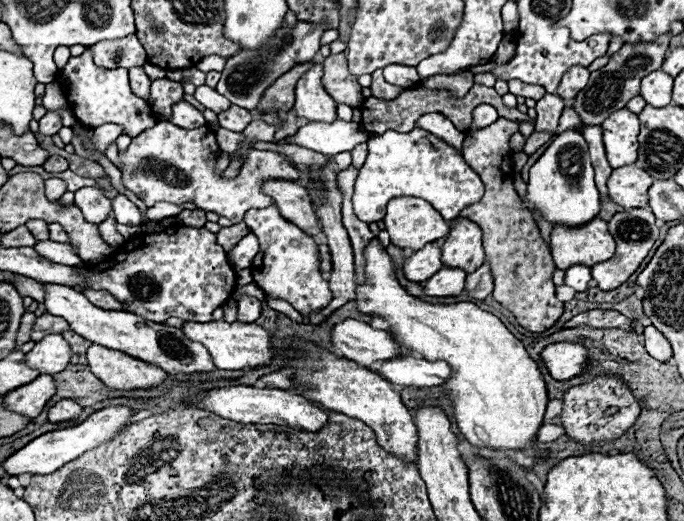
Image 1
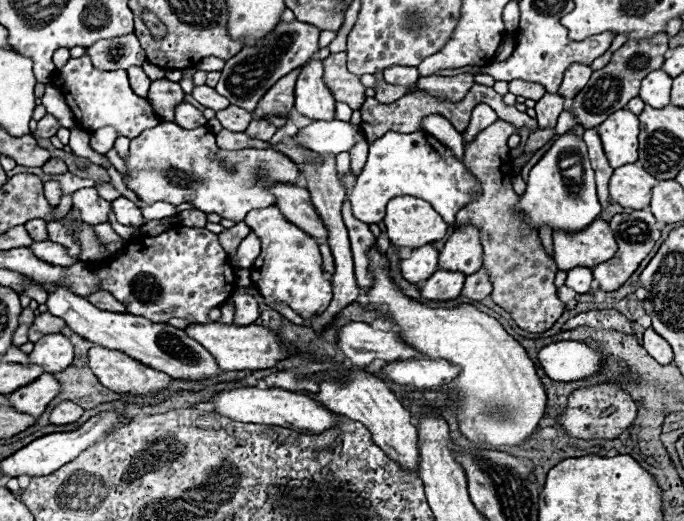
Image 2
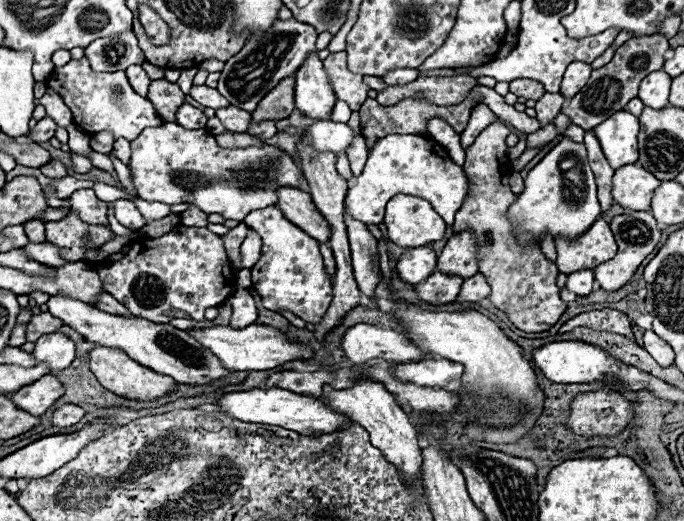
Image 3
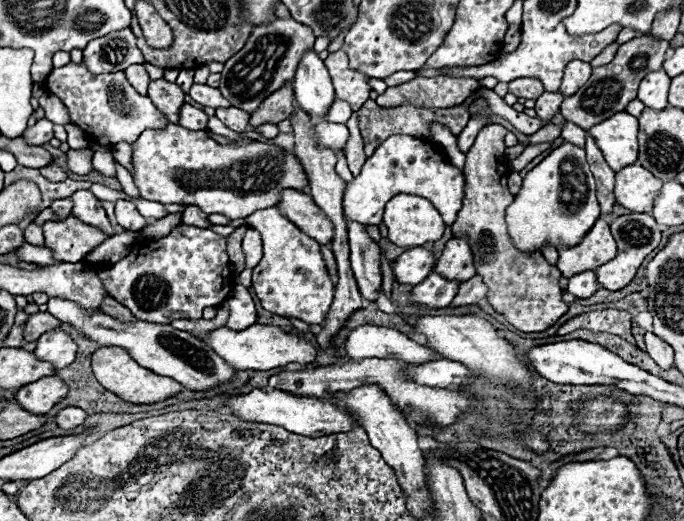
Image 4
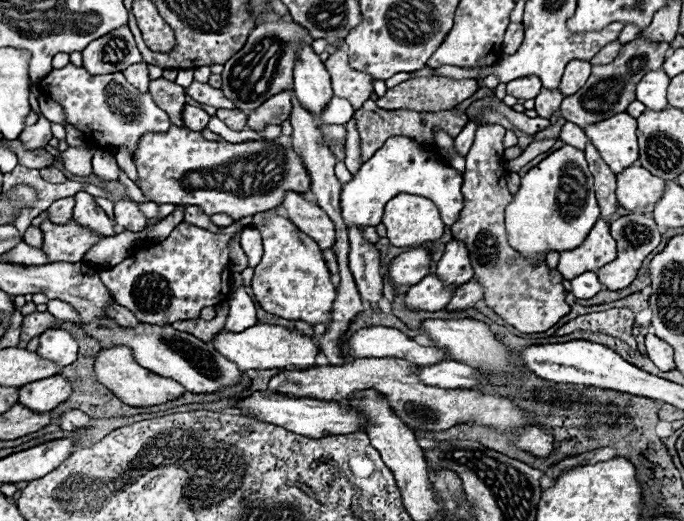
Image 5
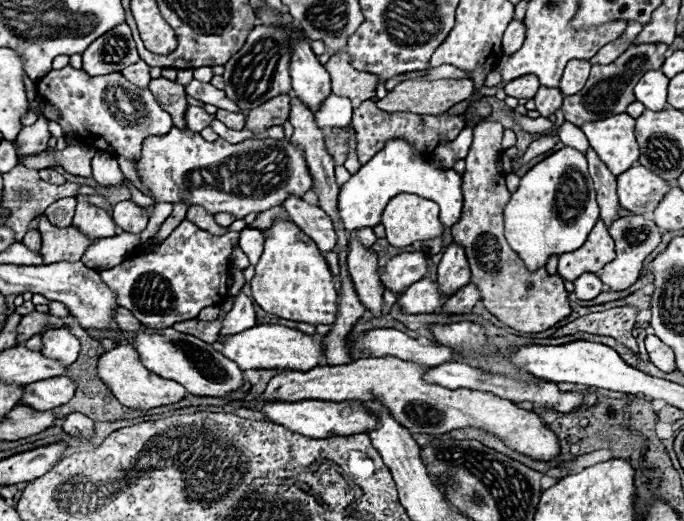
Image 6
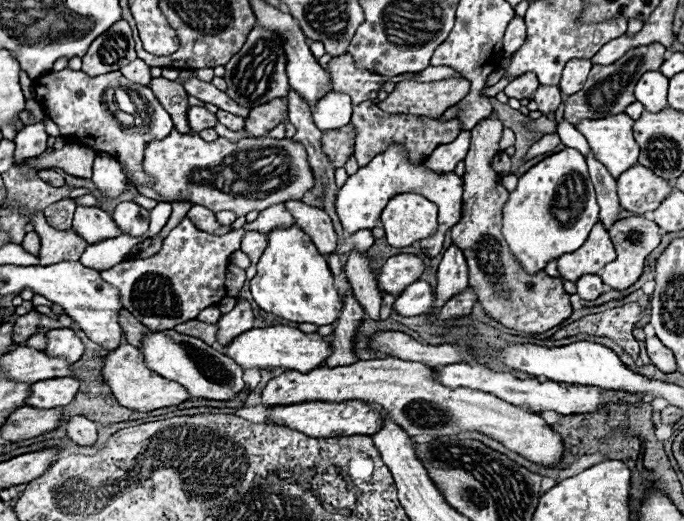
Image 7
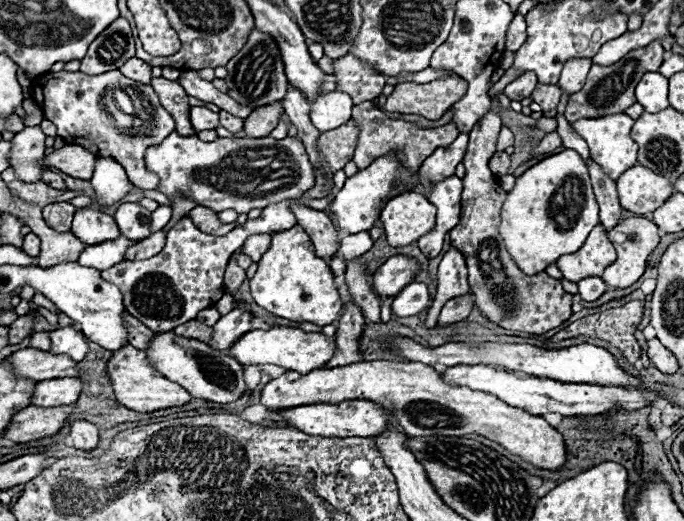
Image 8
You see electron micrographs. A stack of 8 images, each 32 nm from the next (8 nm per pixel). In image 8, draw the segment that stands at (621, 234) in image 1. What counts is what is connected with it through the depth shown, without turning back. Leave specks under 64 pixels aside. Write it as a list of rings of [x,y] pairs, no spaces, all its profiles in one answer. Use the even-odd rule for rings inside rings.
[[[634,216],[634,218],[626,218],[622,222],[618,222],[610,232],[608,232],[610,242],[616,246],[618,258],[614,264],[610,264],[604,272],[602,278],[608,286],[612,288],[628,288],[632,286],[646,270],[646,262],[648,262],[648,254],[658,246],[660,242],[660,234],[658,234],[658,226],[652,220],[646,220],[642,216]]]

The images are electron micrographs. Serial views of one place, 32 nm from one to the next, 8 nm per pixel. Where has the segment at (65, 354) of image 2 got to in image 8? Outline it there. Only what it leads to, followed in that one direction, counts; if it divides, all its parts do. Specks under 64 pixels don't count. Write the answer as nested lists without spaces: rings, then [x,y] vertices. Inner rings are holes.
[[[66,326],[50,332],[50,340],[52,340],[50,348],[52,354],[68,354],[74,362],[80,362],[88,352],[88,342],[82,330],[76,326]]]

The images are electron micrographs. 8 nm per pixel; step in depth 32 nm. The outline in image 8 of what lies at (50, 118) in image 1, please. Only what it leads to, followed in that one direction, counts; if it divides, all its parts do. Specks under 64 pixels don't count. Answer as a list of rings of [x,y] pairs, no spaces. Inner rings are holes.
[[[26,126],[10,140],[12,148],[8,154],[8,162],[18,180],[28,184],[40,182],[40,176],[44,172],[44,166],[42,166],[42,158],[46,150],[44,138],[46,136],[38,126]]]

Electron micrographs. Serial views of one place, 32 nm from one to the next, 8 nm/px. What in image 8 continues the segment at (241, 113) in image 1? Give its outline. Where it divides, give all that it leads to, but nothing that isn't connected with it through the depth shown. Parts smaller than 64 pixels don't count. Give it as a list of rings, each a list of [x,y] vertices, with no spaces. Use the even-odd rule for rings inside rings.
[[[220,110],[218,114],[220,114],[220,124],[222,124],[228,132],[236,134],[236,132],[240,132],[240,130],[242,130],[244,120],[240,120],[240,118],[236,118],[236,116],[232,116],[232,114],[228,114],[228,112],[224,112],[224,110]]]

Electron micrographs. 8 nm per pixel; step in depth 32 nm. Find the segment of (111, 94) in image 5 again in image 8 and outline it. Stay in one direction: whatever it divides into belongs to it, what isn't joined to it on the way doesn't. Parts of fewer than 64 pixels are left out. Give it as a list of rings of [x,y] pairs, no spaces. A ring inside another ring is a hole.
[[[112,70],[108,74],[98,74],[98,76],[88,76],[84,72],[46,72],[36,80],[32,98],[36,104],[42,108],[44,118],[50,120],[58,136],[66,140],[66,144],[78,144],[84,150],[92,152],[96,158],[114,158],[128,170],[128,176],[132,178],[132,184],[140,190],[156,190],[160,184],[160,178],[152,172],[146,170],[144,166],[144,154],[150,146],[160,144],[168,134],[176,130],[174,118],[162,108],[156,92],[152,90],[150,84],[140,84],[134,82],[126,76],[122,76],[118,70]]]

